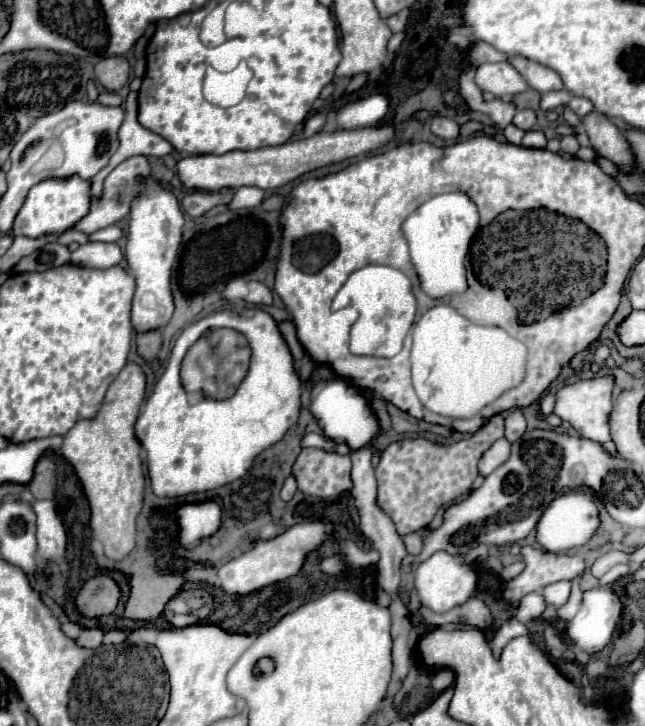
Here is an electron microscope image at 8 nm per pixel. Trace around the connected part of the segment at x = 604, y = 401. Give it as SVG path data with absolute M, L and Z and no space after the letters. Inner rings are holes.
M596 378L596 380L580 380L572 386L564 386L556 392L556 408L554 414L558 414L562 420L570 422L572 428L588 440L598 442L608 454L618 456L618 450L610 436L610 414L612 414L612 378Z

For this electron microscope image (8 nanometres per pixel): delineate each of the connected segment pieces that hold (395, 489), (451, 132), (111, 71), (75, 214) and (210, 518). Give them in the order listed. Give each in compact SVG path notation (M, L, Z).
M498 414L474 436L452 446L438 448L426 440L390 444L376 466L378 504L394 520L398 534L418 532L432 522L442 506L448 506L462 494L470 492L478 474L478 460L500 438L504 438L504 418Z
M434 116L432 120L432 132L444 140L456 140L458 138L458 124L454 120L448 120L448 118L440 118L440 116Z
M110 56L100 60L94 66L94 74L100 80L100 84L110 90L110 92L118 92L122 86L128 84L130 78L130 64L126 58L122 56Z
M72 176L68 180L46 180L46 182L40 182L36 184L18 216L14 218L14 226L12 226L12 234L14 236L28 236L28 238L38 238L38 236L44 236L44 234L50 234L50 232L64 232L64 230L70 230L82 216L88 214L90 210L90 182L78 178L78 176Z
M214 500L180 506L178 524L180 524L182 546L190 546L206 536L212 536L220 526L220 516L222 516L222 510Z

